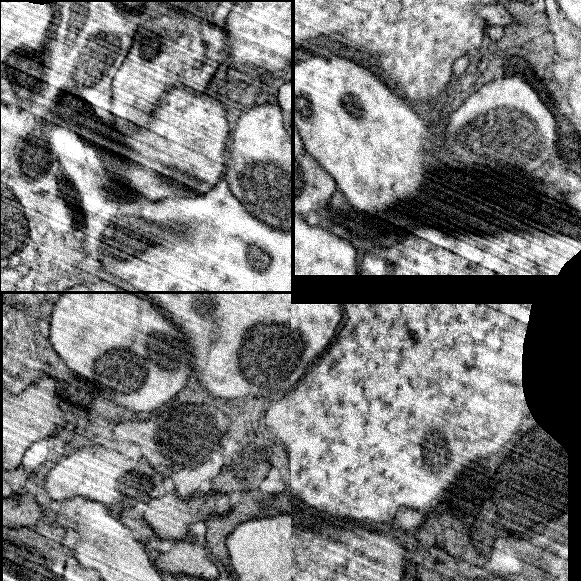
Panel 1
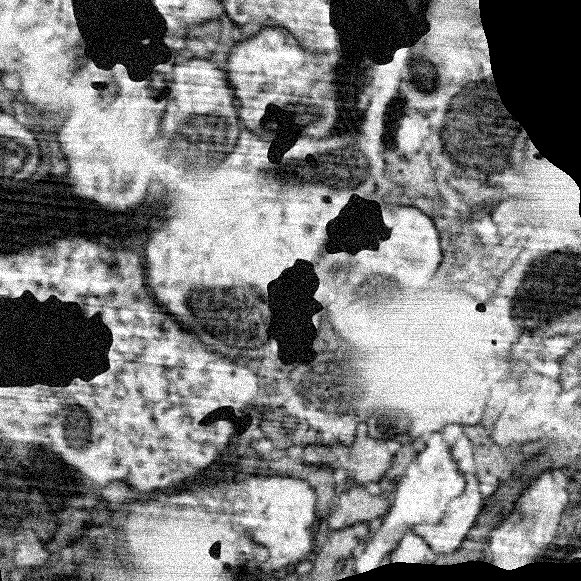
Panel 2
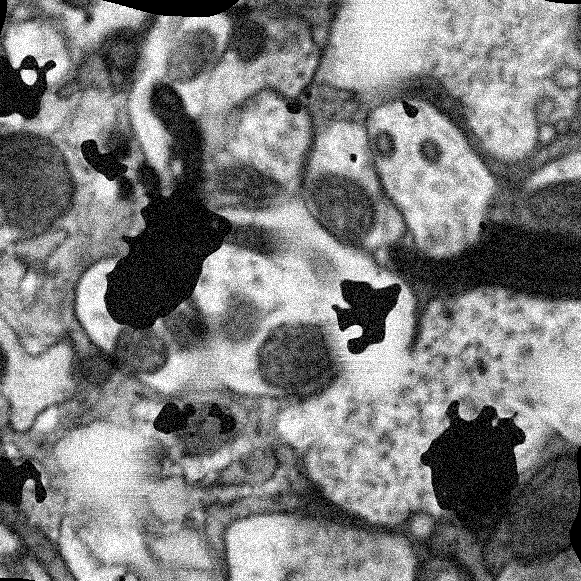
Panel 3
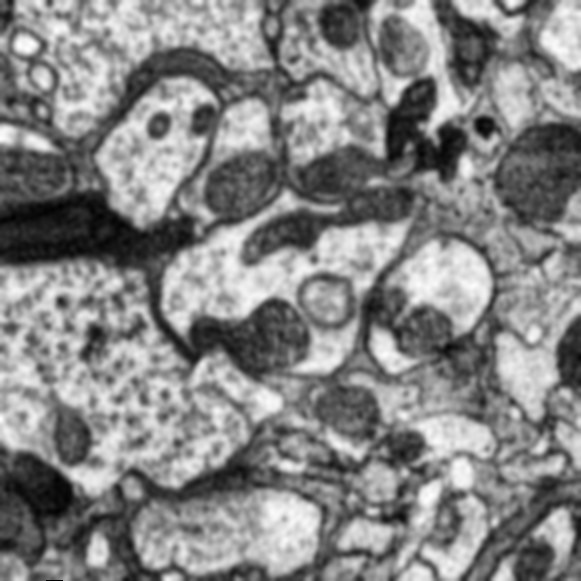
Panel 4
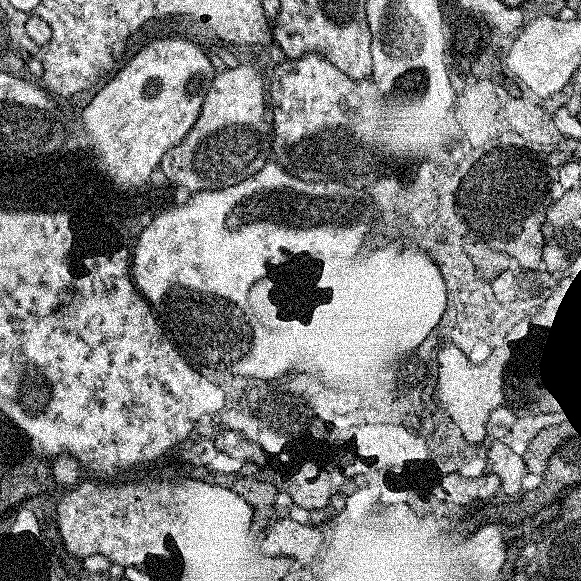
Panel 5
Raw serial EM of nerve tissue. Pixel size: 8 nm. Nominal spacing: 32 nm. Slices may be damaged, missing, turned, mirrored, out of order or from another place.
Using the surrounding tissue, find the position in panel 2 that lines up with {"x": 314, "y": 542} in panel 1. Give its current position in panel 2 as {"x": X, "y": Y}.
{"x": 211, "y": 502}

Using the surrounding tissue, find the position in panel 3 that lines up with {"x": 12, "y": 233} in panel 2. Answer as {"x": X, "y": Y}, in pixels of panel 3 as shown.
{"x": 549, "y": 281}

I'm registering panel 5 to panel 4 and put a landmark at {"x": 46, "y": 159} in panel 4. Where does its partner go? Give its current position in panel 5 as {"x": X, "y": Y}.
{"x": 35, "y": 112}

